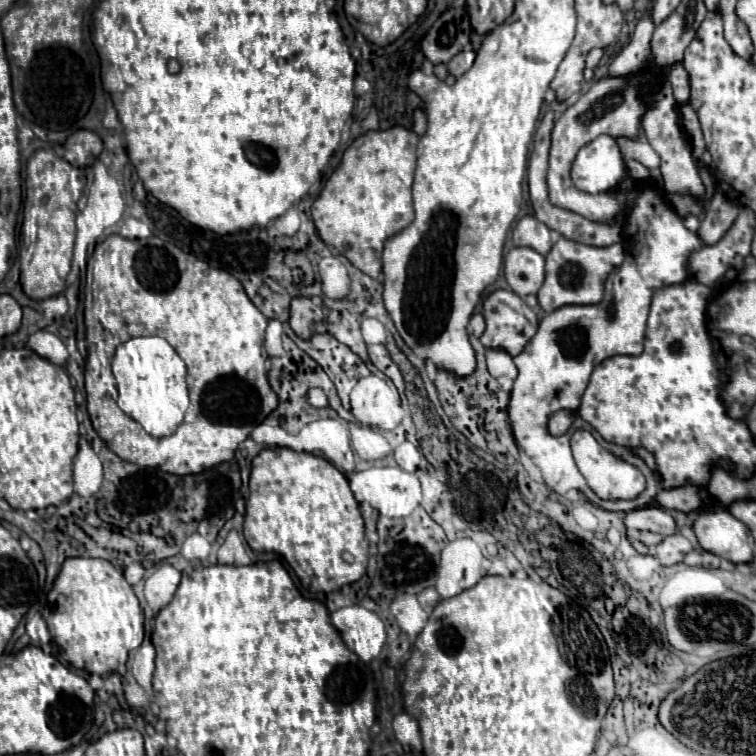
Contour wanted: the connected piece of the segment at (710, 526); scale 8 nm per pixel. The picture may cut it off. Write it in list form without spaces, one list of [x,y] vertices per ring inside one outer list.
[[[712,508],[698,514],[694,532],[704,550],[718,554],[724,560],[746,564],[754,558],[754,538],[750,530],[728,510]]]

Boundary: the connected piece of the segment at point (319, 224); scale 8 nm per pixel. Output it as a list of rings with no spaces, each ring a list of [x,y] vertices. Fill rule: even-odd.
[[[404,126],[370,130],[358,136],[346,148],[340,166],[312,204],[312,220],[320,238],[372,278],[382,270],[384,242],[414,220],[412,178],[416,144],[418,134]]]

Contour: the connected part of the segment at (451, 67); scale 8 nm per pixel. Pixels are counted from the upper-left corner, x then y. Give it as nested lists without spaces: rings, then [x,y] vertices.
[[[474,50],[456,54],[456,56],[448,62],[448,72],[450,72],[452,76],[462,76],[462,74],[472,66],[474,58],[476,58],[476,52],[474,52]]]

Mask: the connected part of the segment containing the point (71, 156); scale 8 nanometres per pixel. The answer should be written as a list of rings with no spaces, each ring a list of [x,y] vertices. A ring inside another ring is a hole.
[[[78,130],[72,136],[68,136],[64,144],[64,158],[76,166],[86,168],[90,166],[102,152],[102,140],[90,132],[90,130]]]

